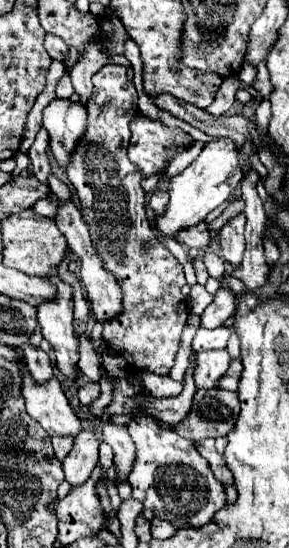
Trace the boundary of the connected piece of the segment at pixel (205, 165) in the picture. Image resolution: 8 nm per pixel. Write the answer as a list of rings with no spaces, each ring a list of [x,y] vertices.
[[[230,137],[212,139],[210,143],[204,145],[202,153],[192,165],[188,165],[180,175],[170,179],[168,183],[170,203],[166,213],[156,217],[156,227],[162,233],[174,237],[174,233],[178,233],[180,229],[186,229],[190,225],[204,221],[210,211],[214,211],[218,205],[222,205],[226,199],[232,197],[240,181],[242,181],[242,167],[238,161],[236,143]]]

